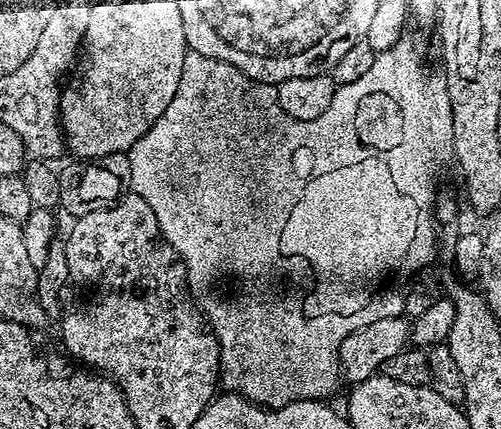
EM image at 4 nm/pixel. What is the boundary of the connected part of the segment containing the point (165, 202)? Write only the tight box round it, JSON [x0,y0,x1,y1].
[127,38,454,410]

